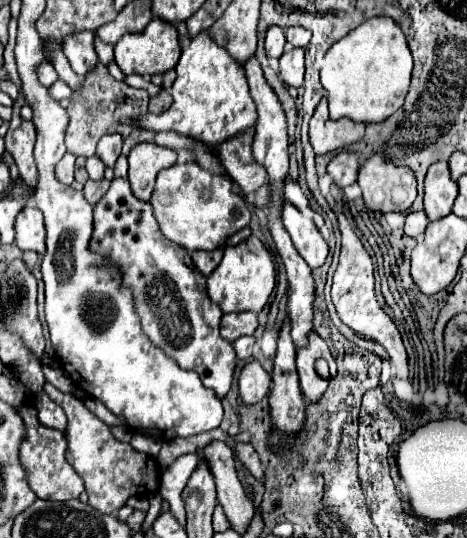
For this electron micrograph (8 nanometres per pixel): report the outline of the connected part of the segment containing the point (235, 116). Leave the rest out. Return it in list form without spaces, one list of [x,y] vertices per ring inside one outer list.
[[[202,30],[198,36],[190,40],[188,46],[182,48],[176,72],[178,78],[170,88],[174,104],[158,116],[152,116],[148,112],[132,118],[130,120],[132,126],[152,132],[170,130],[210,146],[220,144],[226,138],[232,138],[238,132],[244,132],[246,128],[254,126],[258,114],[256,114],[256,104],[248,90],[244,68],[226,52],[224,46],[218,46],[212,40],[208,30]]]

